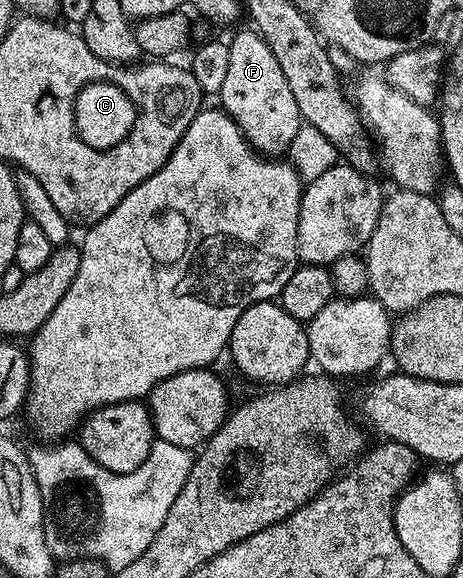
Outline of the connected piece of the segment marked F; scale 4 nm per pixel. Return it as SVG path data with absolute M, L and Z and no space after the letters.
M255 29L240 30L229 39L224 79L218 97L221 109L236 122L249 144L268 158L285 155L302 125L302 117L278 60Z

